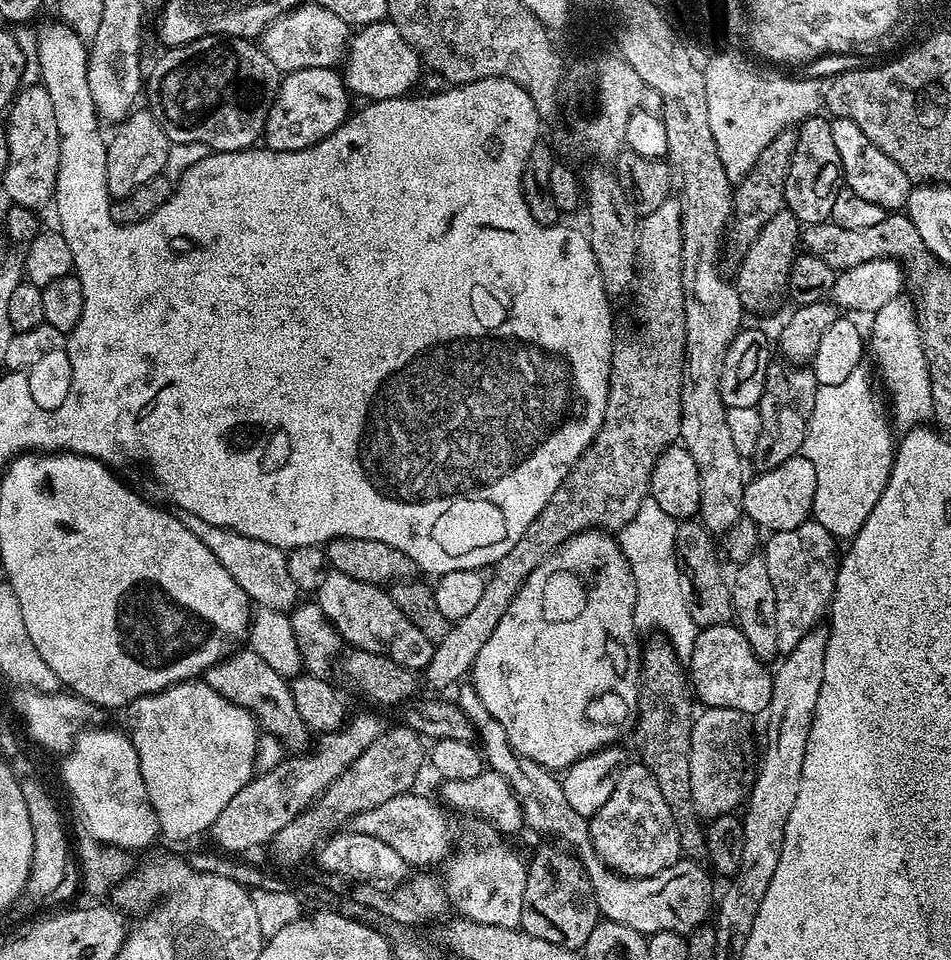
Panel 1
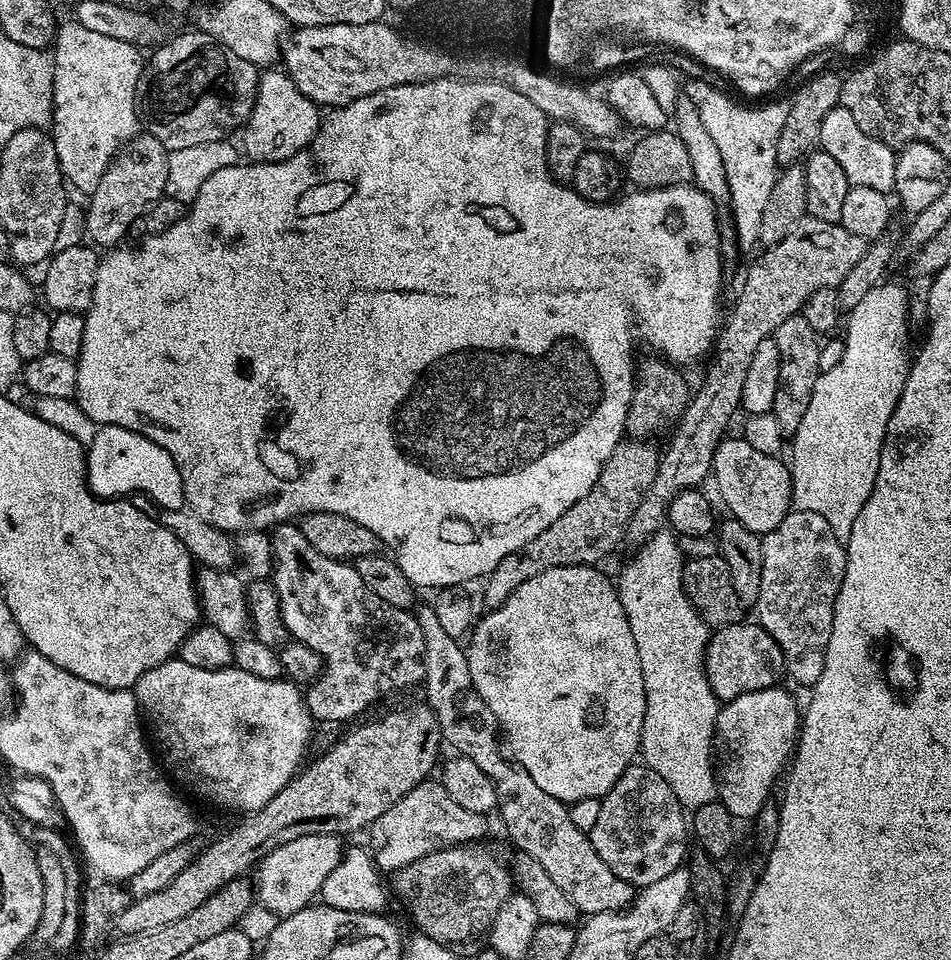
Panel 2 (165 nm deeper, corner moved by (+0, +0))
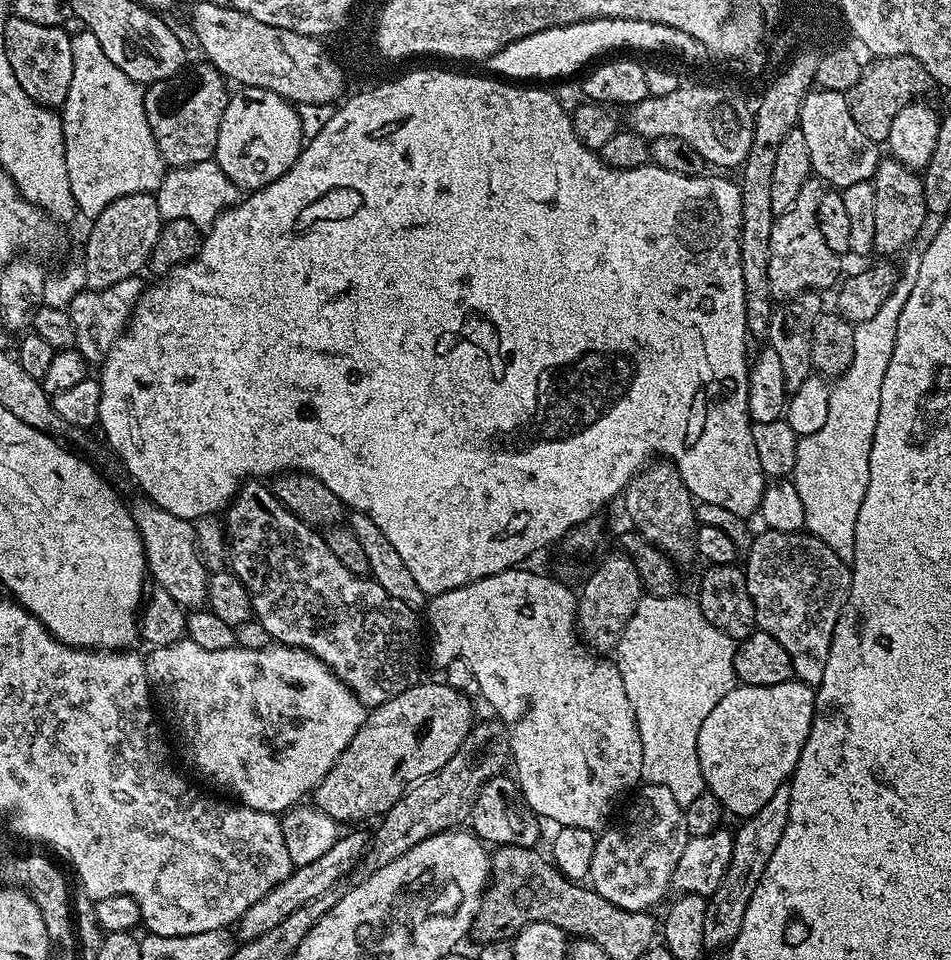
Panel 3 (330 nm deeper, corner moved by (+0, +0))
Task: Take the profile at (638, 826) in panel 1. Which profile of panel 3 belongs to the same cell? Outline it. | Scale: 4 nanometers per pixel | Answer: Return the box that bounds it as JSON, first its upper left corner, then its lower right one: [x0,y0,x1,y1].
[588,783,690,912]

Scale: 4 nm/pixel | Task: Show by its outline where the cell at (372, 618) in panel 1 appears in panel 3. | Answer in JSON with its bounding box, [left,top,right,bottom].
[222,482,421,710]

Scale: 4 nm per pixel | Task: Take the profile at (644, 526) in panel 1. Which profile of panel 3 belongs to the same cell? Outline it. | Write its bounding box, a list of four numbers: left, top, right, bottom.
[614,595,738,806]

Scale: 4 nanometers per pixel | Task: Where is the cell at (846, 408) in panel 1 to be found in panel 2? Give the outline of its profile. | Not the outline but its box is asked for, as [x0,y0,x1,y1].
[790,282,914,542]

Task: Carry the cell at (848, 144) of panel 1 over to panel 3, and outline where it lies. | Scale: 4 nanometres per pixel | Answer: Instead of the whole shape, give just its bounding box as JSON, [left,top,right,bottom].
[798,88,882,190]

